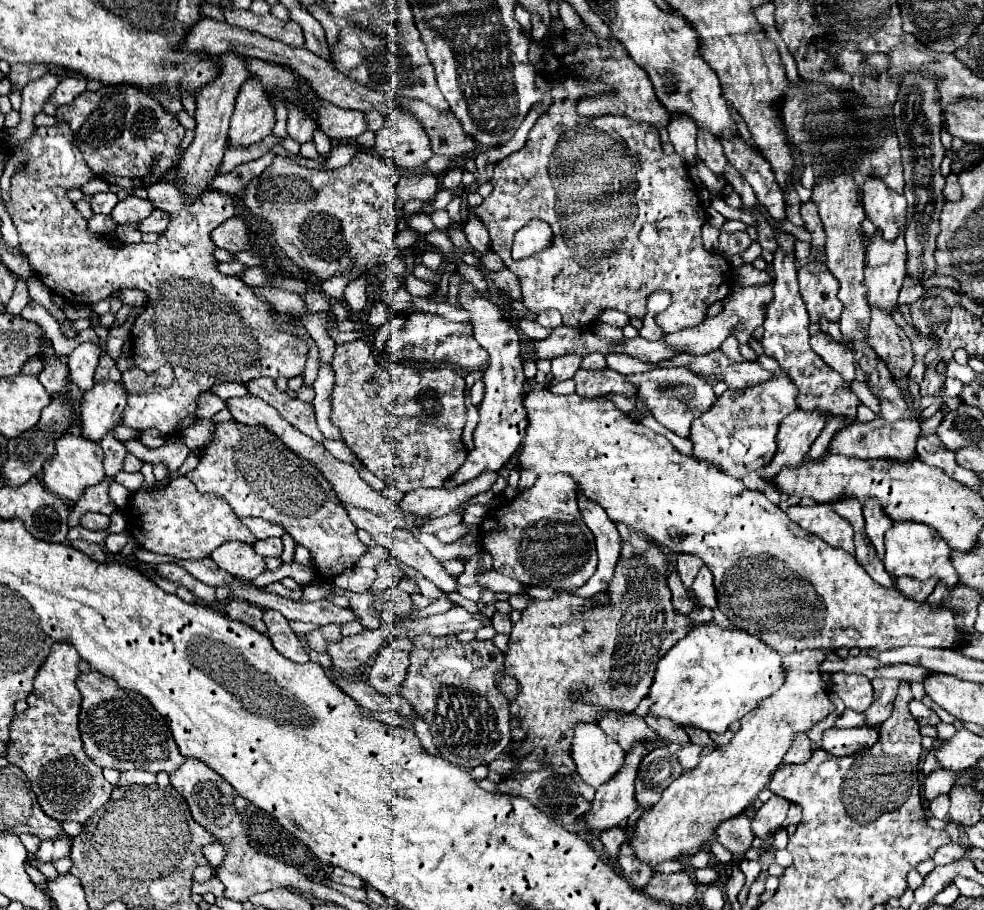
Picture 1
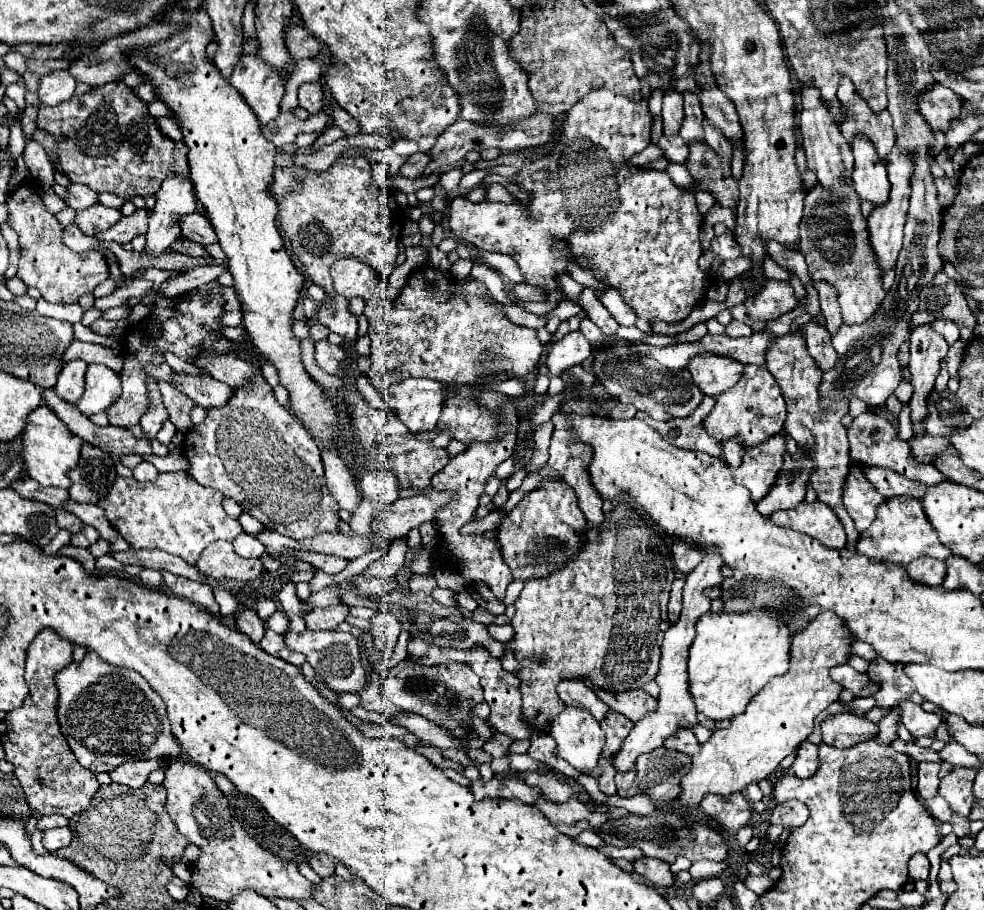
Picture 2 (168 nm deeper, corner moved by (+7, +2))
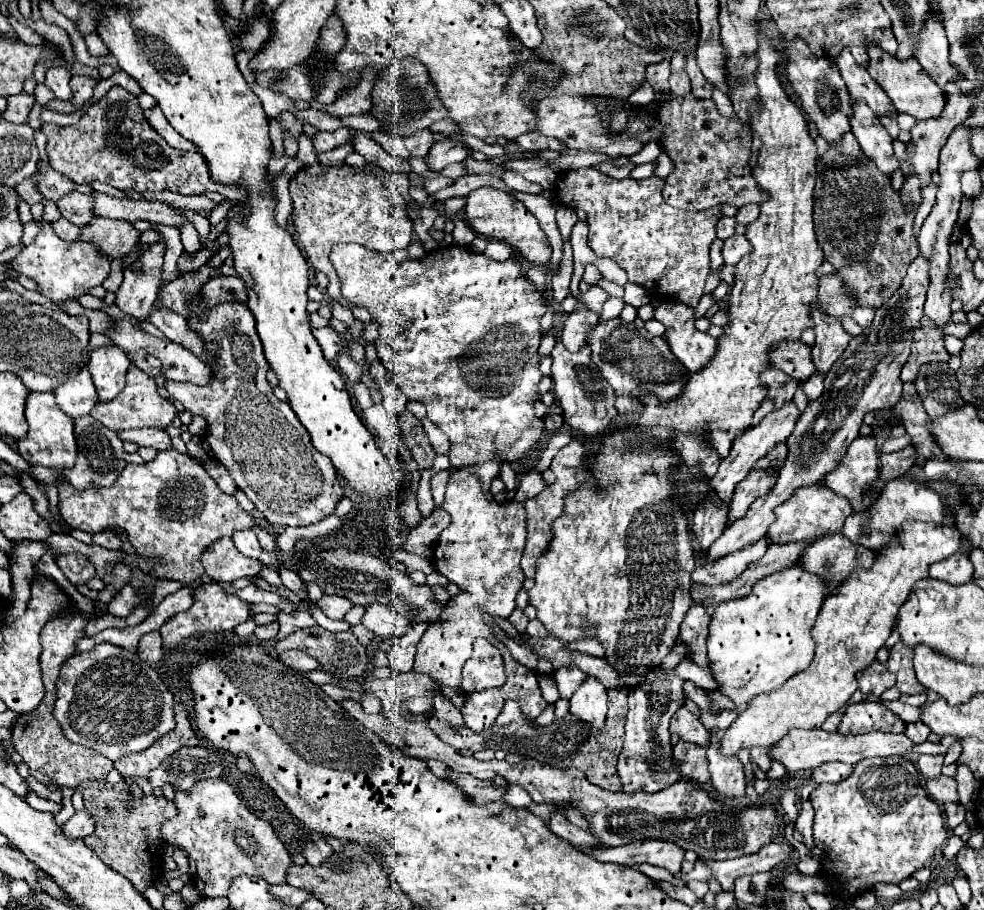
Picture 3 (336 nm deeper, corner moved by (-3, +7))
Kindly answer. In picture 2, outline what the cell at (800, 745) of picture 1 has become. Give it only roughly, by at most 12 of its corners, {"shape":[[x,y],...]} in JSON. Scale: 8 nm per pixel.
{"shape":[[802,742],[792,764],[796,776],[812,776],[818,768],[818,746]]}

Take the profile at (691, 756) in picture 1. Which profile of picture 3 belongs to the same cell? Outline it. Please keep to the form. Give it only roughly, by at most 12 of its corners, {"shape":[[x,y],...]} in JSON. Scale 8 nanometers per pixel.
{"shape":[[684,705],[674,713],[670,731],[682,741],[710,745],[710,731]]}

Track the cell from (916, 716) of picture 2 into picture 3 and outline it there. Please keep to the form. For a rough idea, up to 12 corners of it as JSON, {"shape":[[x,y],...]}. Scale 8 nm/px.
{"shape":[[922,721],[906,725],[904,731],[914,743],[924,743],[930,729]]}

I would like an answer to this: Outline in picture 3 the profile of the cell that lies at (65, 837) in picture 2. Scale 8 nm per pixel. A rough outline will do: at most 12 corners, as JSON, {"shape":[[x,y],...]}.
{"shape":[[76,811],[62,825],[70,839],[94,833],[92,813]]}

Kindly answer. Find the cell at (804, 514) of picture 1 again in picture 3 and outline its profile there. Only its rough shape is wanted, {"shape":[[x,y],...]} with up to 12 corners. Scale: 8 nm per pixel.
{"shape":[[800,487],[778,505],[770,543],[842,531],[846,497]]}

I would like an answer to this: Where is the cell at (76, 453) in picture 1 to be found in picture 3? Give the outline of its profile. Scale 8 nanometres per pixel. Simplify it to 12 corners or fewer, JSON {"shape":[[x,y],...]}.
{"shape":[[54,395],[26,399],[26,437],[18,453],[30,465],[70,469],[74,423]]}

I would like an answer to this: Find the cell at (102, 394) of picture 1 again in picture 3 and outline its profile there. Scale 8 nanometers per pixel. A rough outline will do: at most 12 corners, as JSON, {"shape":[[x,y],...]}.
{"shape":[[116,345],[90,351],[100,401],[124,389],[130,359]]}

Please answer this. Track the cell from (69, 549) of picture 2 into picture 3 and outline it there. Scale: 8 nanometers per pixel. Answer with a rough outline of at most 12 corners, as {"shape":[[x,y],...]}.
{"shape":[[80,553],[56,557],[72,585],[88,583],[94,565]]}

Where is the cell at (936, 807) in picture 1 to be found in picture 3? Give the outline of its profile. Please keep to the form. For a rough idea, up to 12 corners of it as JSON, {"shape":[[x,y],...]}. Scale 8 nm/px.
{"shape":[[920,755],[916,767],[924,777],[938,777],[944,755]]}

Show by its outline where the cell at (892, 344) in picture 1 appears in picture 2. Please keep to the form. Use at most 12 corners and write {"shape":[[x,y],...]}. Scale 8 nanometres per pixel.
{"shape":[[814,186],[800,252],[836,286],[844,324],[884,302],[858,194]]}

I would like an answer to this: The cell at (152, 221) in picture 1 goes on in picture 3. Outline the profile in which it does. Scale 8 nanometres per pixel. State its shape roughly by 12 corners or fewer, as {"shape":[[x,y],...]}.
{"shape":[[108,217],[80,229],[110,261],[130,253],[140,231]]}

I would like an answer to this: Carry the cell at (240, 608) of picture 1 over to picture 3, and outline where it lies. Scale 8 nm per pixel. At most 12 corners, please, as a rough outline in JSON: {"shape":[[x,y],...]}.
{"shape":[[276,621],[254,629],[260,641],[270,641],[278,633]]}

